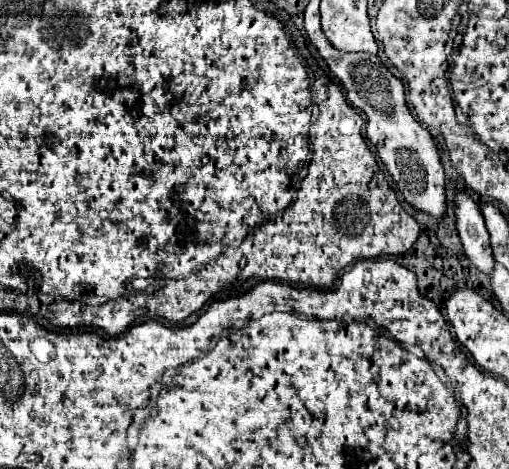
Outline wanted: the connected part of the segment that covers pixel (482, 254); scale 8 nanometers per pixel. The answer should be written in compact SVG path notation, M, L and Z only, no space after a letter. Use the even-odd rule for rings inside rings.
M455 191L455 227L469 261L483 273L493 269L489 233L485 229L479 205L465 193Z

